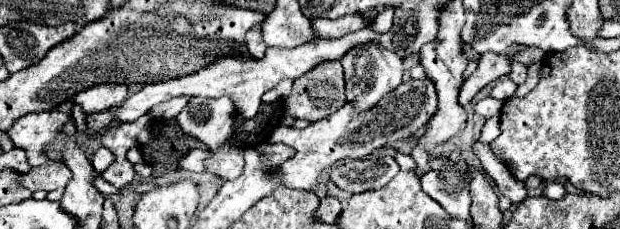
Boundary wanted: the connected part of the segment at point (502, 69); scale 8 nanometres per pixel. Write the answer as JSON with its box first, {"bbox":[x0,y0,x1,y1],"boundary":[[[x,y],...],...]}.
{"bbox":[461,52,511,108],"boundary":[[[493,52],[483,54],[479,60],[479,68],[465,80],[461,88],[461,106],[469,108],[471,100],[479,94],[479,90],[483,90],[493,80],[509,74],[509,66],[511,66],[509,58],[501,54],[493,54]]]}

